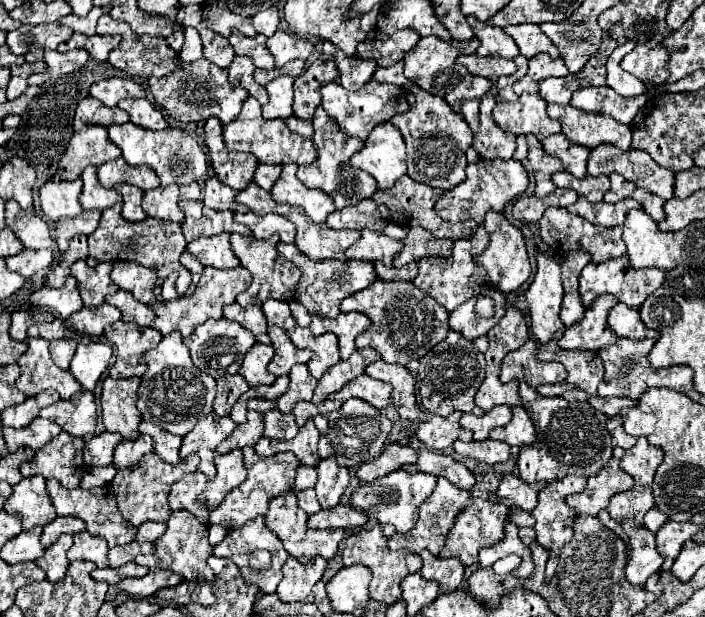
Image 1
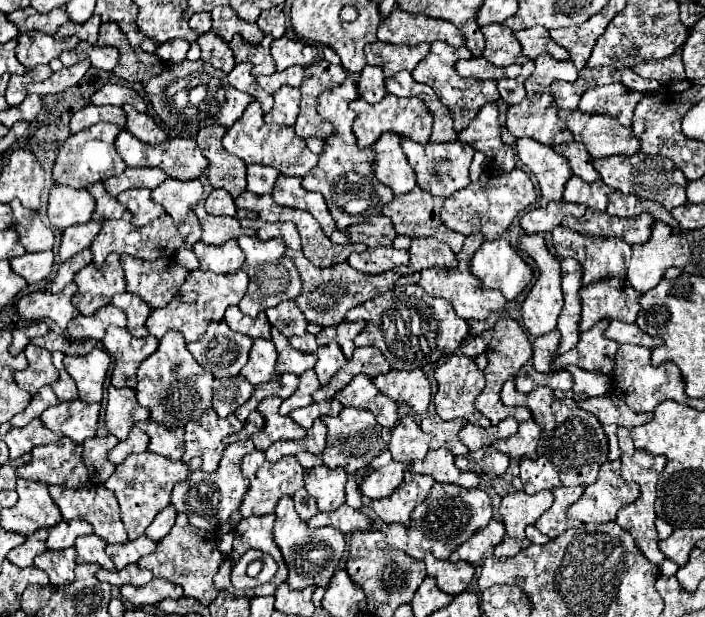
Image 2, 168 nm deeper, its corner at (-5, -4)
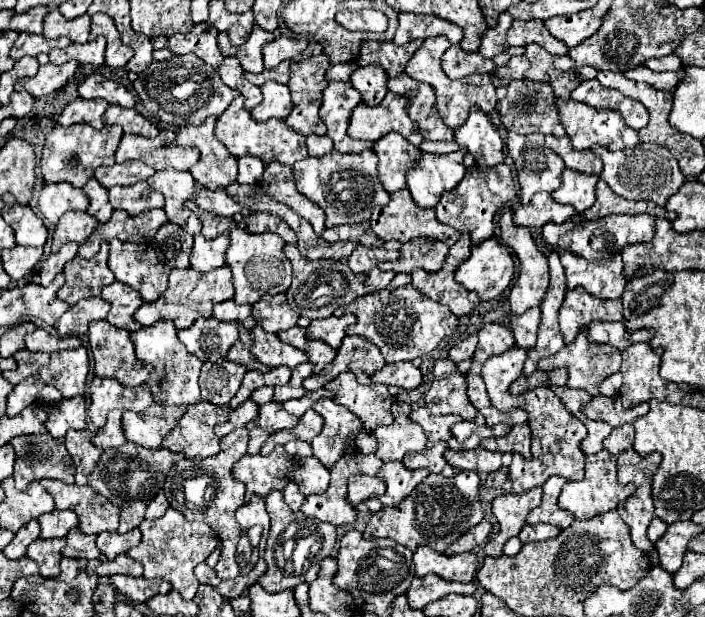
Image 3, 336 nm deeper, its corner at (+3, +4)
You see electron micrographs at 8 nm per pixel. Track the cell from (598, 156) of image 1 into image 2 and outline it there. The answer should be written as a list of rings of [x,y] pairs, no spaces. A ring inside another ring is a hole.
[[[642,151],[634,155],[610,155],[604,159],[594,161],[594,169],[600,173],[602,181],[608,187],[622,191],[624,195],[632,193],[642,199],[654,199],[662,203],[668,211],[686,203],[686,179],[684,173],[666,157],[652,157]]]

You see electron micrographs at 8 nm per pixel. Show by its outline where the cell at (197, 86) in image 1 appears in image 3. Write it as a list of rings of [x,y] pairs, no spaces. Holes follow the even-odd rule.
[[[192,53],[186,55],[174,55],[168,61],[150,63],[148,69],[144,69],[138,79],[132,83],[134,91],[142,99],[146,113],[154,119],[154,123],[160,129],[178,129],[182,125],[198,125],[206,117],[216,115],[220,117],[226,107],[236,99],[240,93],[226,87],[218,75],[216,69],[206,65],[202,59],[198,59]]]

